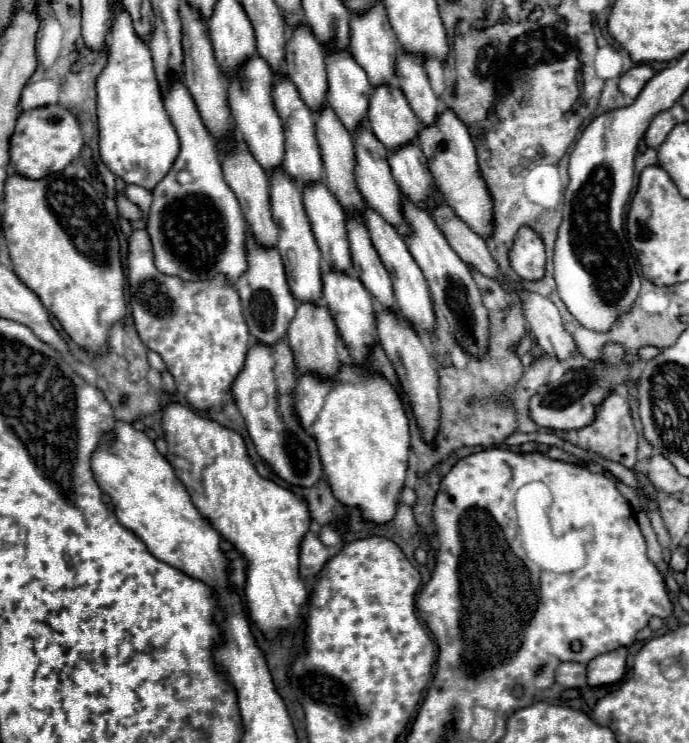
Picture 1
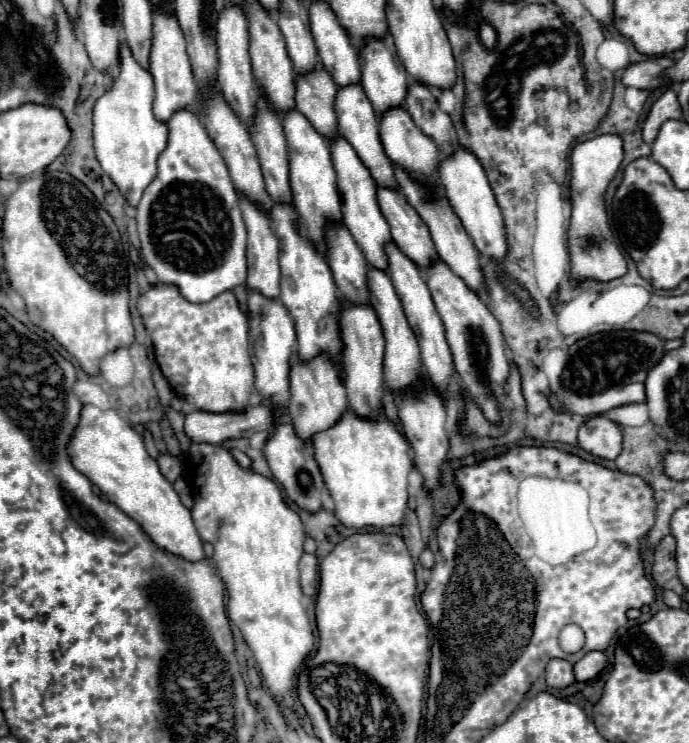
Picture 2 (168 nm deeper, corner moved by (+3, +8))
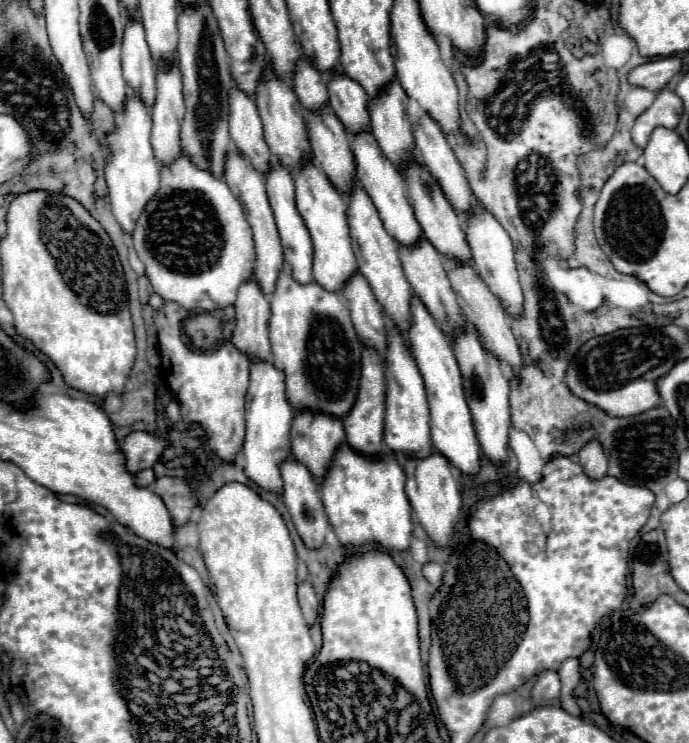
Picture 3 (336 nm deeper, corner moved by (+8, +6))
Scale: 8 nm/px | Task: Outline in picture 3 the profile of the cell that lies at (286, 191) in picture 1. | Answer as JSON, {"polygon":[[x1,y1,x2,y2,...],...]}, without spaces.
{"polygon":[[285,268,277,280,275,292,269,296,271,302,271,318,269,318,269,340,273,352,273,364,277,370,285,374,287,398,291,398,291,406,295,410,315,410,319,414,335,414,335,418,345,418,359,392,361,378,361,352,363,344,355,334,347,300,341,294,327,292,319,284,297,284,291,278,291,270]]}

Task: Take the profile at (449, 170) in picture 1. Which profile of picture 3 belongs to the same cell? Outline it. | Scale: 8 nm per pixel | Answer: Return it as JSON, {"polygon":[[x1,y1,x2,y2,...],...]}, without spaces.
{"polygon":[[481,208,481,214,467,214,465,216,465,232,467,232,467,242,473,252,473,266,479,278,487,284,487,288,503,302,505,312,509,316,521,316,523,314,523,292,519,286,519,276,513,260,513,244,509,234,503,230,503,226,487,212]]}

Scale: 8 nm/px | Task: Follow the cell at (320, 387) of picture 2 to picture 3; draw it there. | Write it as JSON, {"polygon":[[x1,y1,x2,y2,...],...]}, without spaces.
{"polygon":[[297,410,291,426,291,450,293,458,297,462,303,462,307,470,311,470,311,478,315,484,321,484,331,468,335,450,345,442,343,434,343,424,341,420,329,416,329,414,315,414,311,410]]}

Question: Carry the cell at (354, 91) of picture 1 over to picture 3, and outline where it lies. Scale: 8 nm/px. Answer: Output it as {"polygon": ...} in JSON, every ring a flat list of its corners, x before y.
{"polygon":[[361,132,357,136,351,136,351,150,355,154,355,164,357,164,357,180,361,184,361,188,369,194,369,198,373,200,373,206,379,212,379,218,383,220,385,230,405,248,413,248,421,238,423,238,423,230,413,214,413,206,407,198,407,186,403,176,399,174,399,170,383,156,383,152,379,150,379,144,375,142,373,134,369,132]]}

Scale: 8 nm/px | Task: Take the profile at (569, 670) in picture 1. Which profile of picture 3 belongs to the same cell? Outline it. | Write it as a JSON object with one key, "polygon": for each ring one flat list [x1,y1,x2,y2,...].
{"polygon":[[543,670,531,690,531,700,535,704,543,704,547,700,555,700,561,694,561,680,555,670]]}

